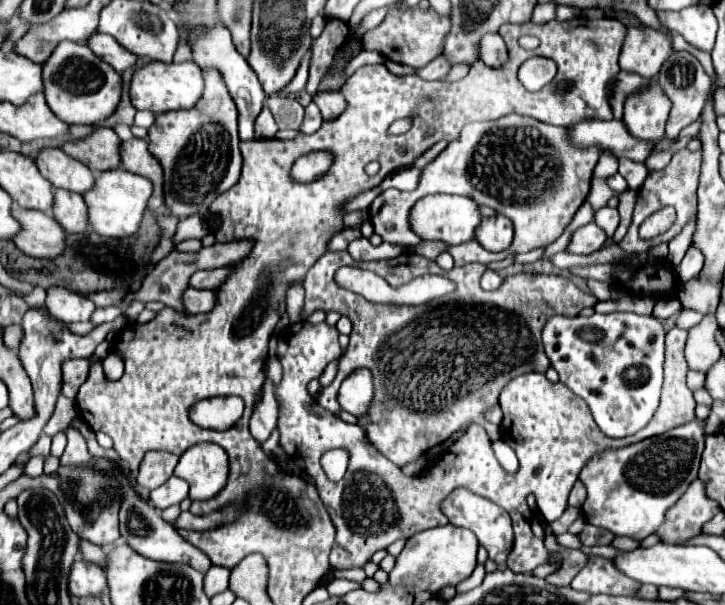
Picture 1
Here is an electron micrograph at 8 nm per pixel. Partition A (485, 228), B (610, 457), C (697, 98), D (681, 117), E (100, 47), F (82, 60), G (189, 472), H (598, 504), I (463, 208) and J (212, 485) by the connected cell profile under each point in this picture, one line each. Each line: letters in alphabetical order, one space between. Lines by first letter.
A
B H
C D
E
F
G J
I

